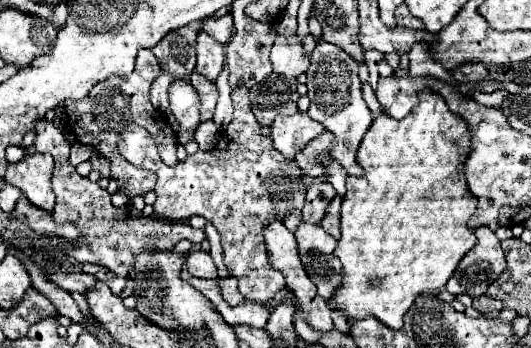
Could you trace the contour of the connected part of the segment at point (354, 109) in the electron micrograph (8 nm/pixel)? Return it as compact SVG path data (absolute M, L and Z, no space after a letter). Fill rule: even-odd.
M320 41L312 53L312 63L310 63L306 75L308 75L308 79L306 79L308 97L312 101L308 113L312 115L312 119L318 119L320 123L324 123L324 127L328 131L332 131L336 135L332 159L336 159L346 169L348 175L354 175L354 177L364 175L364 169L356 161L356 151L358 151L358 145L360 145L364 133L372 125L374 117L362 99L358 63L342 47Z

